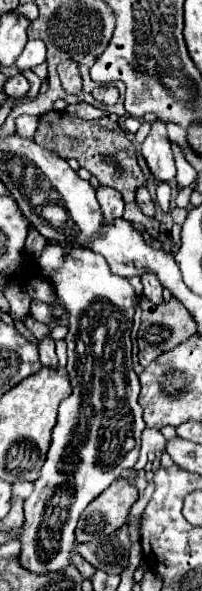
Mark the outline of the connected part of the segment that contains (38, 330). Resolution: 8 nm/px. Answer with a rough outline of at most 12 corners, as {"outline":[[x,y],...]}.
{"outline":[[26,316],[22,322],[38,338],[50,336],[50,326]]}

